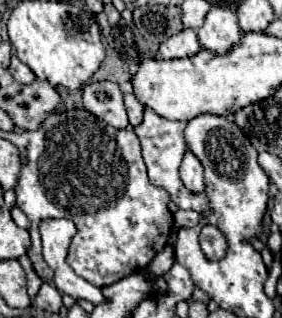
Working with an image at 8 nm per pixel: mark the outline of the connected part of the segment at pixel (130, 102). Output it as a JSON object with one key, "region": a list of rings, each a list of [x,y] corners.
{"region":[[[125,95],[125,107],[127,107],[127,115],[129,115],[129,123],[133,127],[137,127],[143,121],[143,105],[135,99],[135,95]]]}

